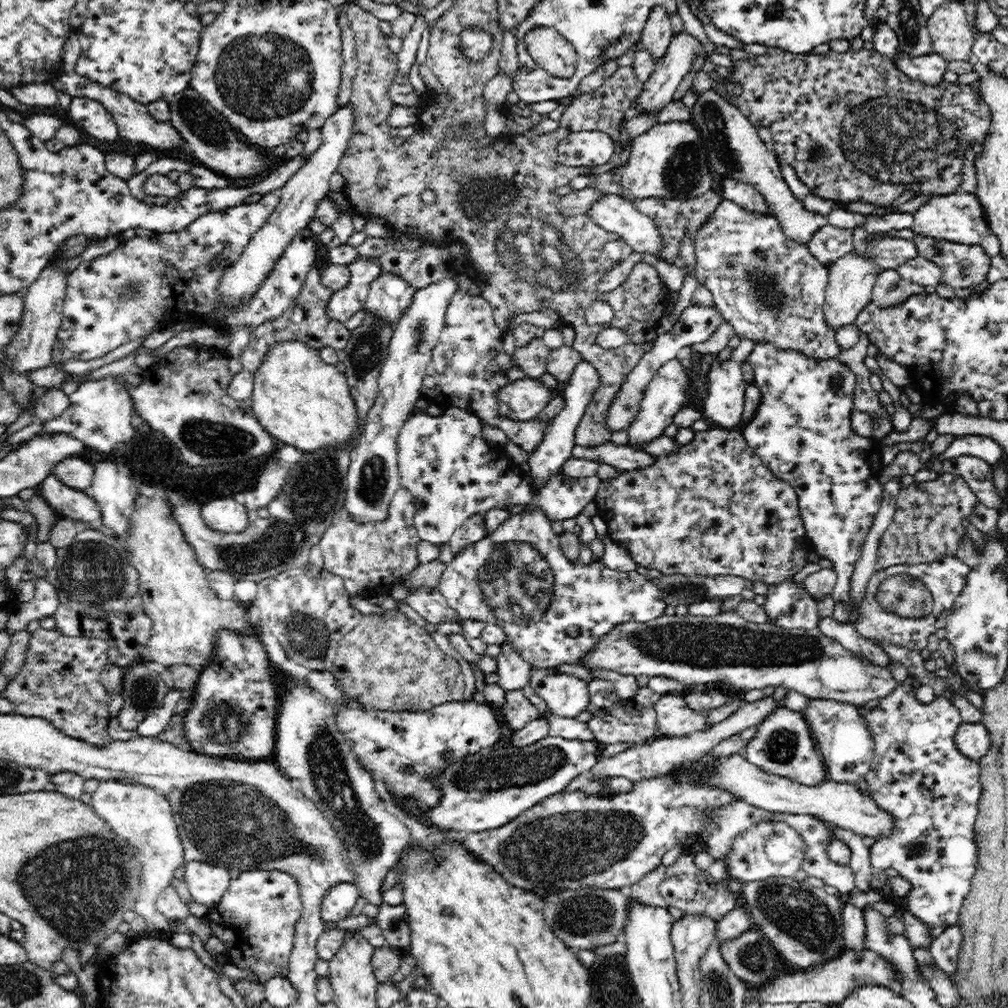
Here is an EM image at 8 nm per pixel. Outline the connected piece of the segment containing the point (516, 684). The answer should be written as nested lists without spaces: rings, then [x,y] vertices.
[[[507,640],[502,642],[500,648],[501,652],[495,658],[499,686],[506,691],[522,690],[524,686],[529,685],[530,665],[514,652],[514,648],[507,644]]]

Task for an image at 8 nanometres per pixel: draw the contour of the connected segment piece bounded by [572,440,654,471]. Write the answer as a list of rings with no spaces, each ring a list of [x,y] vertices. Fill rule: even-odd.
[[[611,440],[593,447],[574,445],[572,456],[584,460],[593,460],[600,464],[610,464],[620,471],[633,471],[653,463],[654,456],[634,449],[628,444],[617,445]]]

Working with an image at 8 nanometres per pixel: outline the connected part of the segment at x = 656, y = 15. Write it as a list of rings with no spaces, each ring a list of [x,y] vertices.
[[[659,6],[654,8],[642,33],[642,46],[652,55],[654,62],[664,56],[674,34],[668,11]]]

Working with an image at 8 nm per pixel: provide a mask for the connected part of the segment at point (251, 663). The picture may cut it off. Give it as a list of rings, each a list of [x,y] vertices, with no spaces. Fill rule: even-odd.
[[[222,630],[217,637],[218,648],[197,680],[194,708],[184,714],[183,732],[187,744],[196,753],[221,759],[274,760],[280,708],[276,708],[278,692],[272,688],[286,686],[282,686],[278,678],[277,682],[272,680],[264,646],[252,636]]]

